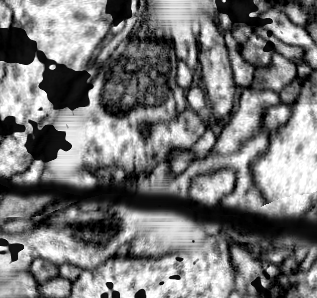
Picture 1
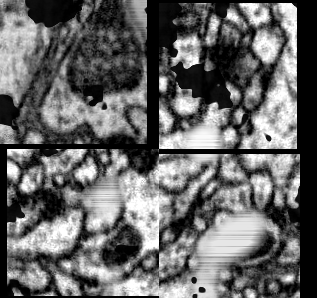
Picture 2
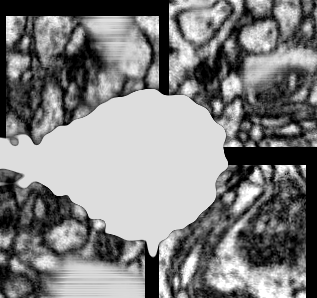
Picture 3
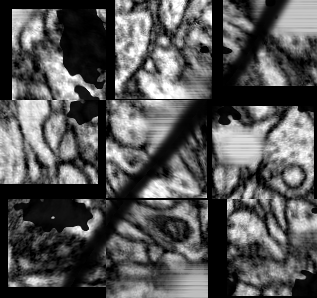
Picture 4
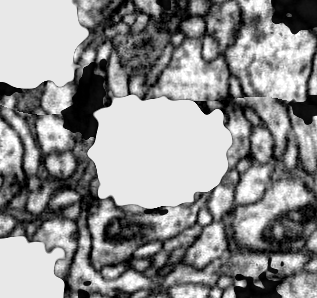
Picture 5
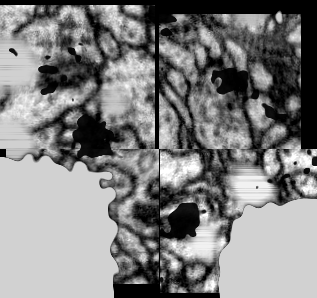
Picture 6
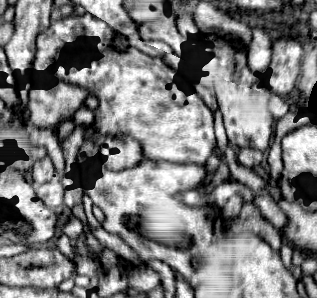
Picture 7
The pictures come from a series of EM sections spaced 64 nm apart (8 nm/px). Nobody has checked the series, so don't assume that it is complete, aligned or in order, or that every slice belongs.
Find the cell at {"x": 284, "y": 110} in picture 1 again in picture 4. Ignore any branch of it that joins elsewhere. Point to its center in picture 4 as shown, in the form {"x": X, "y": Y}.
{"x": 53, "y": 132}

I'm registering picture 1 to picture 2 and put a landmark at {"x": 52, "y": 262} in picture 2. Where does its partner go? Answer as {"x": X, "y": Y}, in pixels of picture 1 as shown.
{"x": 31, "y": 244}

